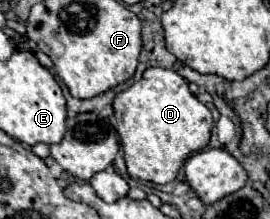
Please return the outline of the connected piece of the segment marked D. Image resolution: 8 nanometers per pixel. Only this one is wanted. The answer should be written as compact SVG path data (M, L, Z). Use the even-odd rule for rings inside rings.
M147 68L141 80L115 96L113 110L127 172L135 180L155 184L171 182L185 160L193 152L203 150L211 138L213 116L209 108L191 94L187 80L169 68Z

